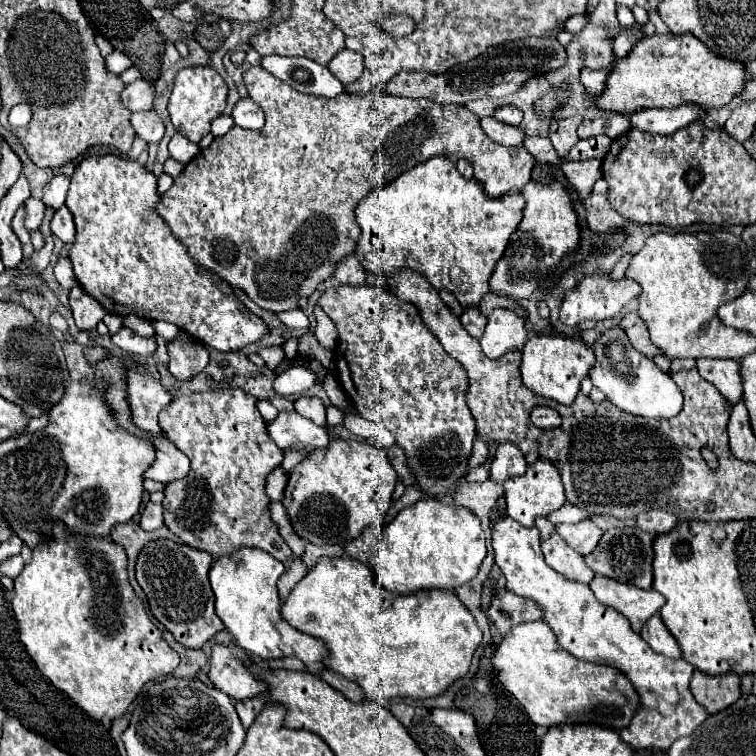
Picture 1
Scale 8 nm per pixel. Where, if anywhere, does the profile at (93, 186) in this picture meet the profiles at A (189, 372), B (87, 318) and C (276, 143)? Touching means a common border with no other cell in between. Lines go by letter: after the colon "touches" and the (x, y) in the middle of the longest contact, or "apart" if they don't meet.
A: touches (191, 335)
B: touches (92, 297)
C: touches (185, 248)

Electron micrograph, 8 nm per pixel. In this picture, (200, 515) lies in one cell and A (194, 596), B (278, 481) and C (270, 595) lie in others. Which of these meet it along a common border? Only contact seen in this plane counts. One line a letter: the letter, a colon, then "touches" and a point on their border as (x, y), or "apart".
A: touches (199, 549)
B: touches (265, 482)
C: touches (254, 548)

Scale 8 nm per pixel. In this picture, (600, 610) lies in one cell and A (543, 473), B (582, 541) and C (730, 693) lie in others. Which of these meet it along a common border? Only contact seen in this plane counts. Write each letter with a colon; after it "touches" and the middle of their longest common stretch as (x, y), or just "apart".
A: touches (519, 522)
B: apart
C: touches (694, 695)

